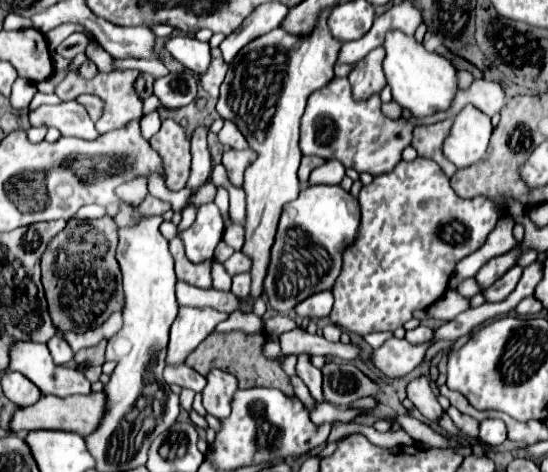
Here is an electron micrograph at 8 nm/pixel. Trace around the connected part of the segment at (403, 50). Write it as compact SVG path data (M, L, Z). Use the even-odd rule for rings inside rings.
M391 30L385 34L385 60L383 60L383 72L387 78L387 84L393 92L393 100L399 106L405 106L411 110L415 118L425 118L435 112L443 112L451 106L451 100L457 92L457 78L455 68L449 60L435 52L427 52L423 44L419 44L413 36L407 36L399 30Z

